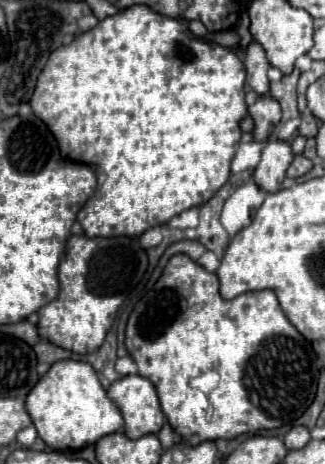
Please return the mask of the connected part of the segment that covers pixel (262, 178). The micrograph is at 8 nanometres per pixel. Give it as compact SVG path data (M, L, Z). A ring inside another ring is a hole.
M275 137L269 139L261 151L261 161L253 173L255 183L267 193L279 191L285 179L285 171L291 165L293 157L295 155L289 141L275 139Z

